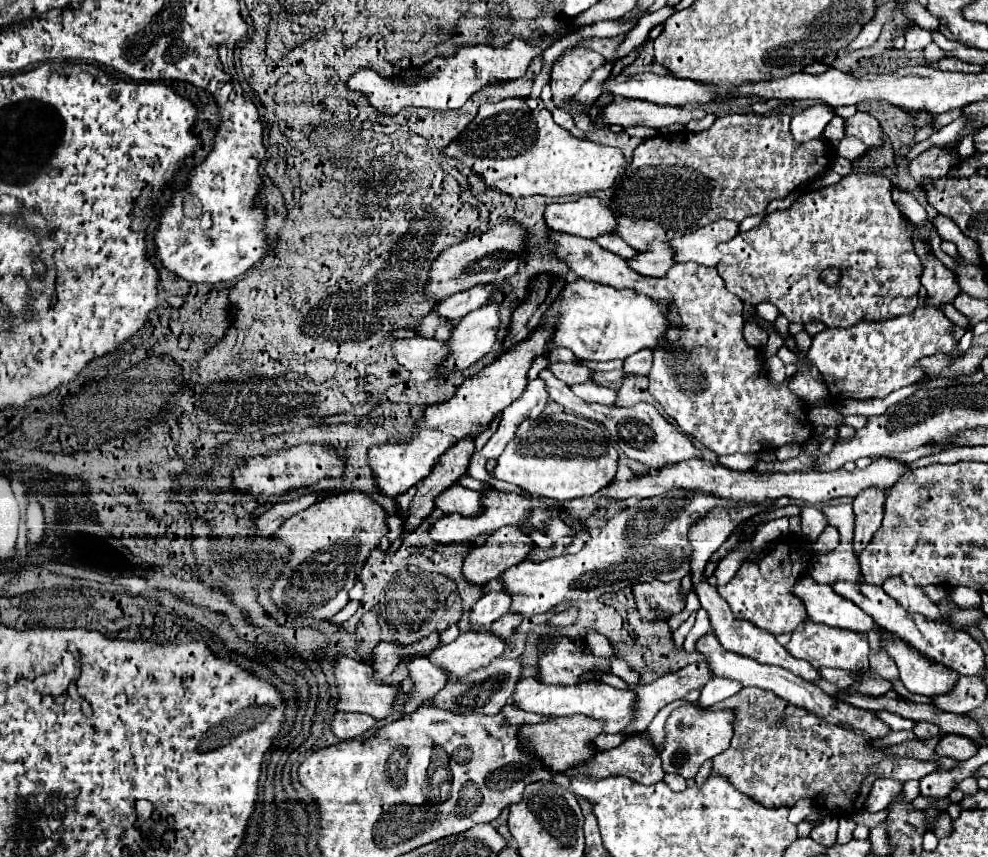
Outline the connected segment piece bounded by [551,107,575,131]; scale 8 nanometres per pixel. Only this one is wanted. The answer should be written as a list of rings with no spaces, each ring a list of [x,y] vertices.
[[[555,107],[551,112],[556,124],[564,129],[569,131],[575,126],[572,116],[567,112],[561,113],[561,108]]]

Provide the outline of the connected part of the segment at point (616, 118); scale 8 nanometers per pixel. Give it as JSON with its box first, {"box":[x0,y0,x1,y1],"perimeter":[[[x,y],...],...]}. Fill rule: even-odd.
{"box":[602,100,706,128],"perimeter":[[[622,100],[612,102],[602,108],[604,122],[622,124],[622,126],[654,126],[654,128],[670,128],[674,124],[686,126],[690,120],[700,120],[706,116],[702,108],[682,108],[682,106],[664,106],[650,104],[642,100]]]}

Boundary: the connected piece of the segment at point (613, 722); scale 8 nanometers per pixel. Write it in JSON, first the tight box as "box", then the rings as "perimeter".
{"box":[514,678,636,734],"perimeter":[[[520,678],[516,684],[514,704],[522,710],[544,714],[544,716],[574,716],[574,714],[584,714],[590,718],[602,718],[606,720],[604,732],[606,734],[622,734],[630,722],[634,720],[634,704],[636,704],[636,692],[632,688],[614,688],[608,684],[594,684],[594,682],[582,682],[576,686],[550,686],[542,684],[536,678]]]}

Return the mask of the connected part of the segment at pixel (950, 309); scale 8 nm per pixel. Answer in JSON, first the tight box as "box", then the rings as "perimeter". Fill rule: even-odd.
{"box":[941,304,970,331],"perimeter":[[[950,304],[943,305],[941,307],[941,311],[946,315],[947,318],[949,318],[953,323],[958,324],[958,326],[962,326],[962,328],[966,328],[966,331],[969,330],[970,323],[968,322],[968,319],[956,310],[954,306]]]}

